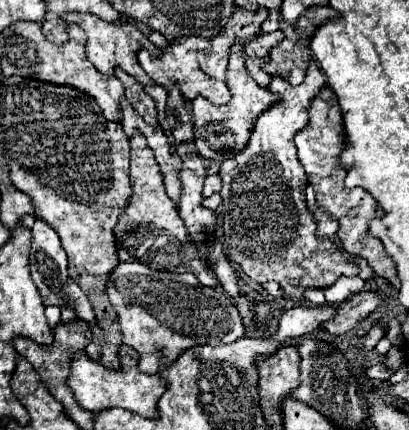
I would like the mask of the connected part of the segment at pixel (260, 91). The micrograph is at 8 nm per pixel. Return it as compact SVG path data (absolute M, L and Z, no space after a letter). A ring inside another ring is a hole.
M234 43L232 55L228 59L226 83L230 89L230 101L224 105L216 105L202 95L192 99L196 151L202 157L218 159L218 161L222 161L232 151L244 149L244 143L248 143L248 131L252 131L252 119L256 119L256 113L264 111L264 107L268 107L268 103L276 101L276 97L268 89L256 85L254 79L248 75L246 67L244 67L244 47L238 43Z

